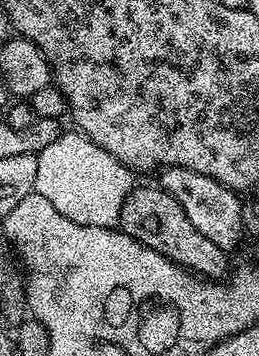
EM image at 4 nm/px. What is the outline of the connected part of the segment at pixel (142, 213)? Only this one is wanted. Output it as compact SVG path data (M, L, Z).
M161 185L141 186L131 190L122 202L117 221L122 233L160 252L191 274L207 280L221 279L227 273L227 251L216 248L212 240L207 240L201 232L196 232L196 227L189 222L188 216L184 216L184 208L180 208L180 204L176 204L176 200L172 200L172 196L168 196L168 192L163 190Z

